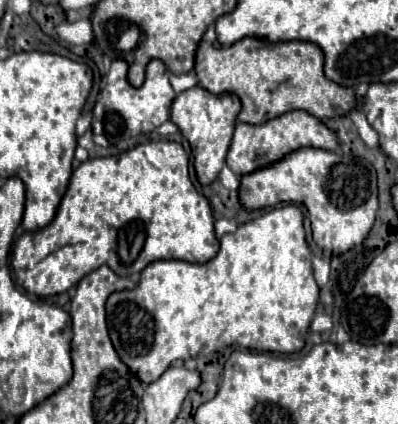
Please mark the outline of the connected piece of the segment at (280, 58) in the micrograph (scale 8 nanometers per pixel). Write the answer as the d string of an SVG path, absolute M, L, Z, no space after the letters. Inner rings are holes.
M243 38L233 46L215 48L201 42L197 50L195 72L199 86L213 94L233 92L239 96L243 110L238 119L247 124L263 124L275 116L291 110L305 110L317 120L329 120L347 116L359 108L359 100L353 88L335 84L323 74L325 54L313 42L267 42L259 38Z

